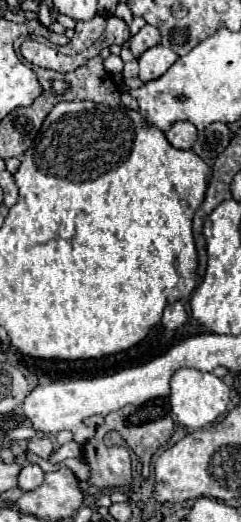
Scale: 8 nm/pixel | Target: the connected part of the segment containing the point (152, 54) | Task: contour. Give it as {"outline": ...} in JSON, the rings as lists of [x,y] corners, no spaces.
{"outline":[[[154,45],[152,49],[148,49],[140,59],[140,81],[148,83],[152,79],[162,77],[174,63],[178,61],[178,55],[164,47],[164,45]]]}

